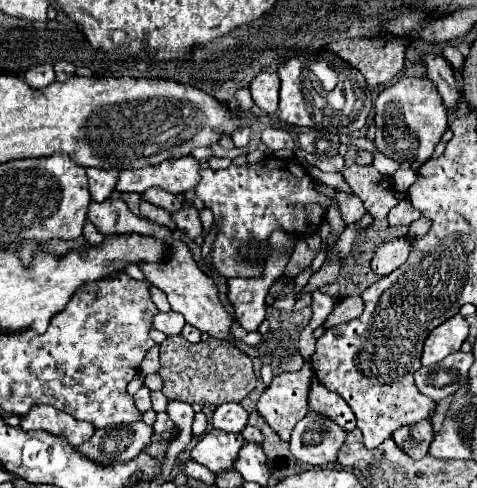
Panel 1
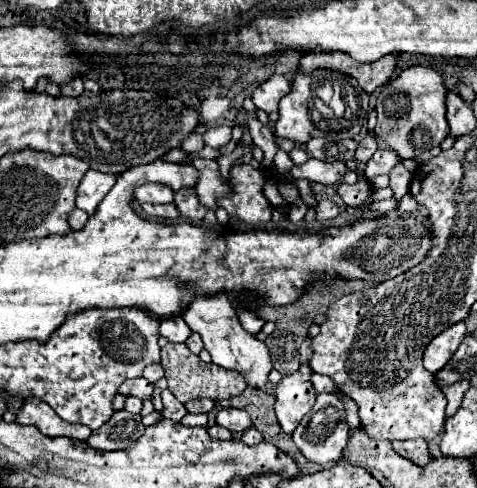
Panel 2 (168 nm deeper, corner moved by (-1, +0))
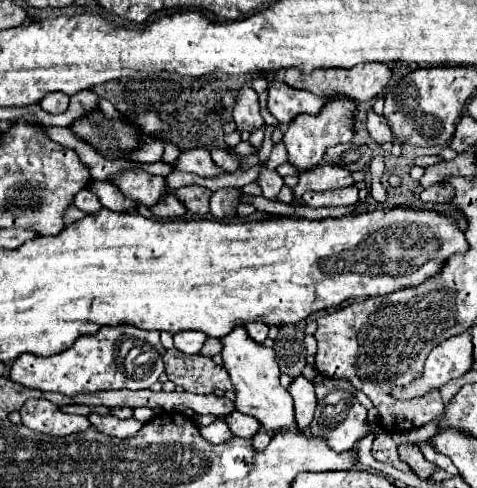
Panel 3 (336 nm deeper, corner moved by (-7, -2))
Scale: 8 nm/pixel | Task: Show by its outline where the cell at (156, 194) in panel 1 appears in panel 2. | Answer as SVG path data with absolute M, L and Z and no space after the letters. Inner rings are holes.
M143 184L135 190L135 200L139 204L145 204L145 202L169 204L169 202L173 202L173 190L163 184Z

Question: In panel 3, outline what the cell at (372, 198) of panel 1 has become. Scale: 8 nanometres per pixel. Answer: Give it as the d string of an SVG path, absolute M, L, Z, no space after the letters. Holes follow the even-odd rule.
M347 186L329 192L307 192L303 194L303 202L317 208L317 206L353 206L359 202L357 186Z

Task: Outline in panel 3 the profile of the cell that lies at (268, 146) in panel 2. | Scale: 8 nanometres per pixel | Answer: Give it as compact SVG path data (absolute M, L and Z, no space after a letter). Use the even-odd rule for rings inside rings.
M251 84L241 86L235 108L233 108L233 120L237 124L239 132L253 132L263 126L263 118L259 114L259 102L257 102L257 92L253 90Z

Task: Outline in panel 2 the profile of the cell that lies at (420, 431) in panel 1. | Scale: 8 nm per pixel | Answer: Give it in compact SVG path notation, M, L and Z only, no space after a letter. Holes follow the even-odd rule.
M415 438L415 440L393 440L393 448L397 454L401 454L403 458L409 458L411 462L415 462L417 466L427 466L431 460L431 454L427 450L427 442L423 438Z

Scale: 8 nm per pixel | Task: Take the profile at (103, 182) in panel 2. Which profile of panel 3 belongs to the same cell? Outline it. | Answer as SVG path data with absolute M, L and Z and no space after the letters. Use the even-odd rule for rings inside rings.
M83 188L83 190L75 196L73 204L75 204L79 210L87 212L87 214L95 214L95 212L99 212L99 210L101 210L99 200L95 198L95 194L89 194L89 190L87 190L87 188Z

